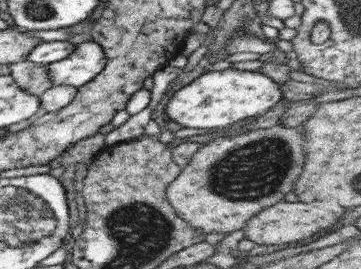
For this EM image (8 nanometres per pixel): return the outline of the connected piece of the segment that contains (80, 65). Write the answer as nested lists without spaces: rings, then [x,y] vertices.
[[[95,41],[73,43],[73,45],[75,50],[67,58],[45,64],[51,86],[65,84],[75,86],[77,89],[95,78],[105,66],[105,55],[101,46]]]

